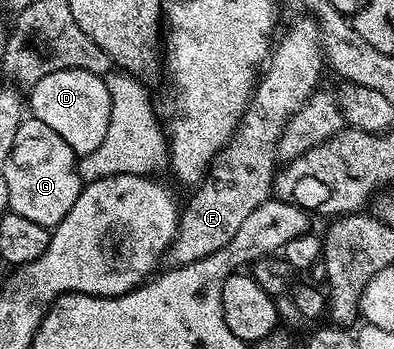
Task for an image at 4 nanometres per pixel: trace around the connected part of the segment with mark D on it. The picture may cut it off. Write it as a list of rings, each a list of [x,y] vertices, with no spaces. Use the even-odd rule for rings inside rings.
[[[66,69],[42,77],[29,88],[26,103],[31,118],[42,121],[68,143],[74,154],[83,157],[105,140],[110,123],[110,95],[103,76],[85,70]]]

